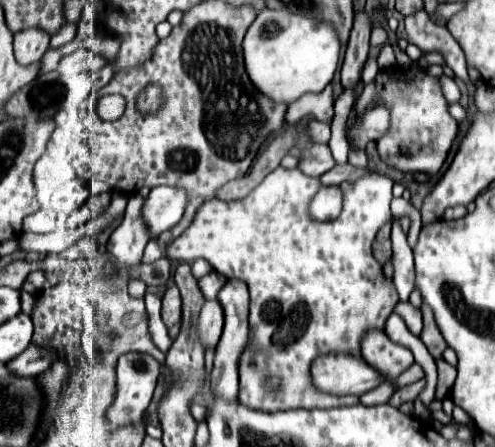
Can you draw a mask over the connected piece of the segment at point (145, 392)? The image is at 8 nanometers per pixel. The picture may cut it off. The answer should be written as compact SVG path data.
M125 353L125 355L119 357L119 361L117 361L117 381L115 381L117 393L115 393L115 399L113 399L111 407L107 409L107 417L109 417L111 429L117 429L117 427L133 423L133 421L139 421L143 417L145 409L151 403L159 373L161 373L161 365L151 355Z

